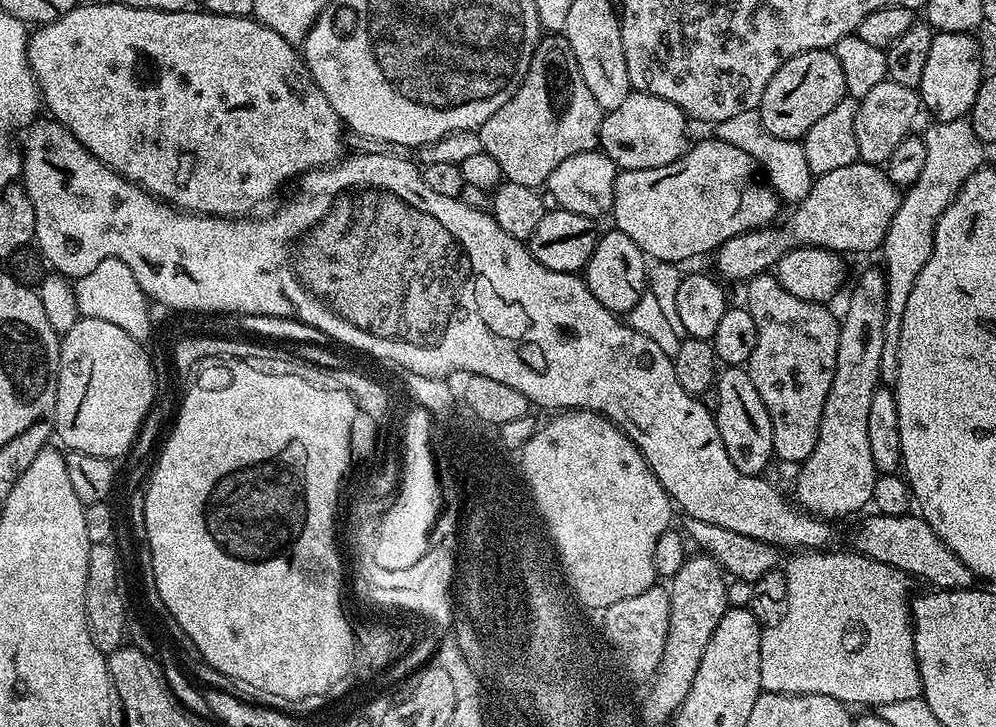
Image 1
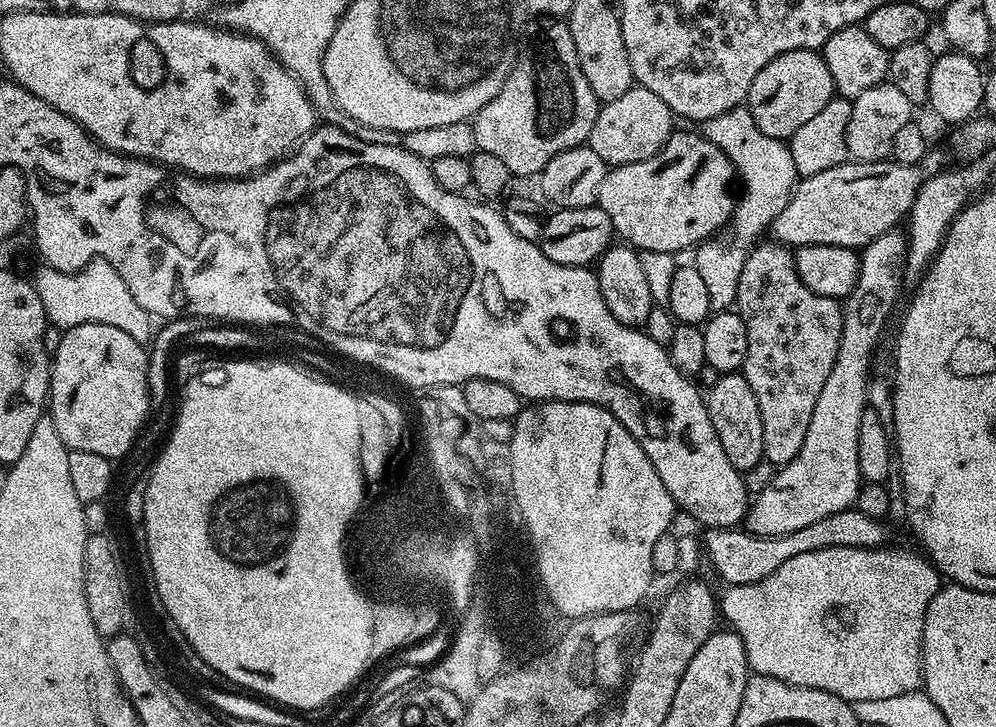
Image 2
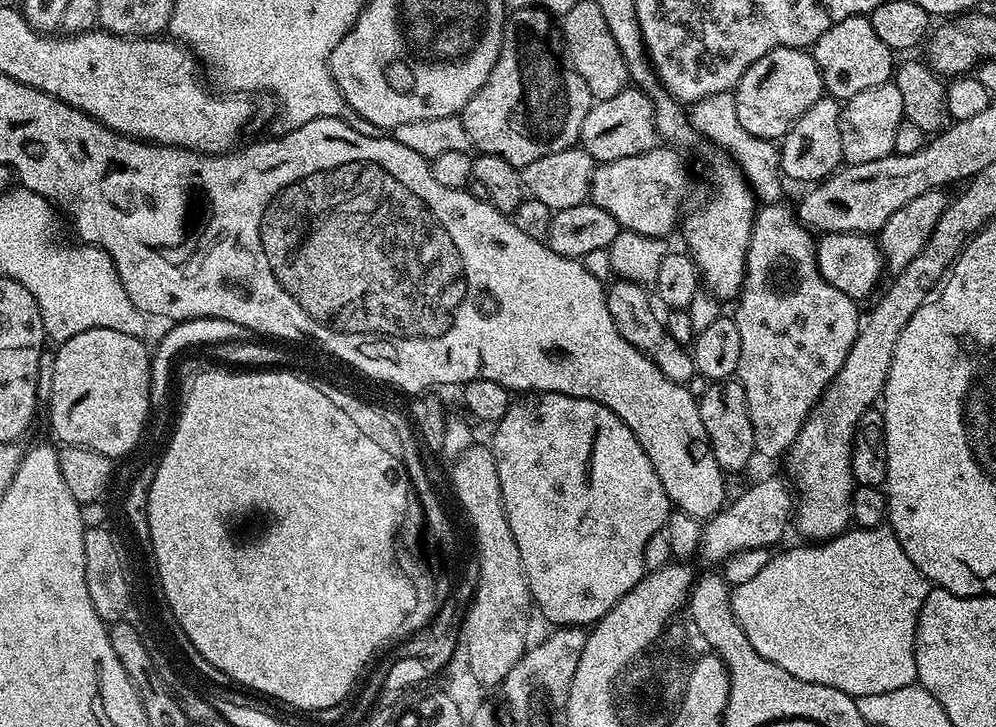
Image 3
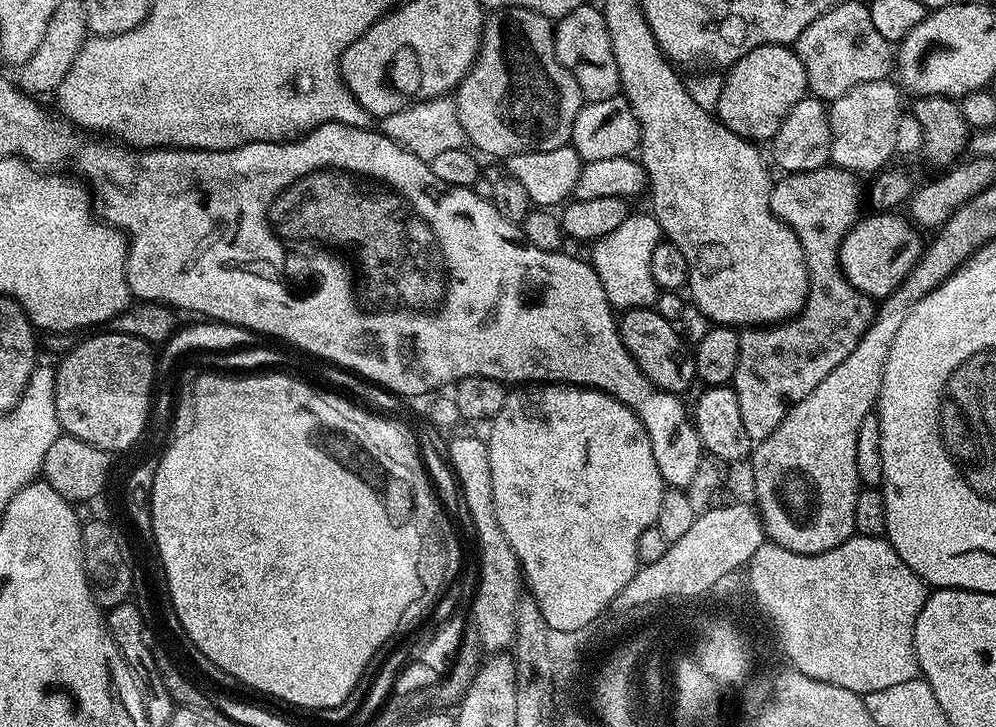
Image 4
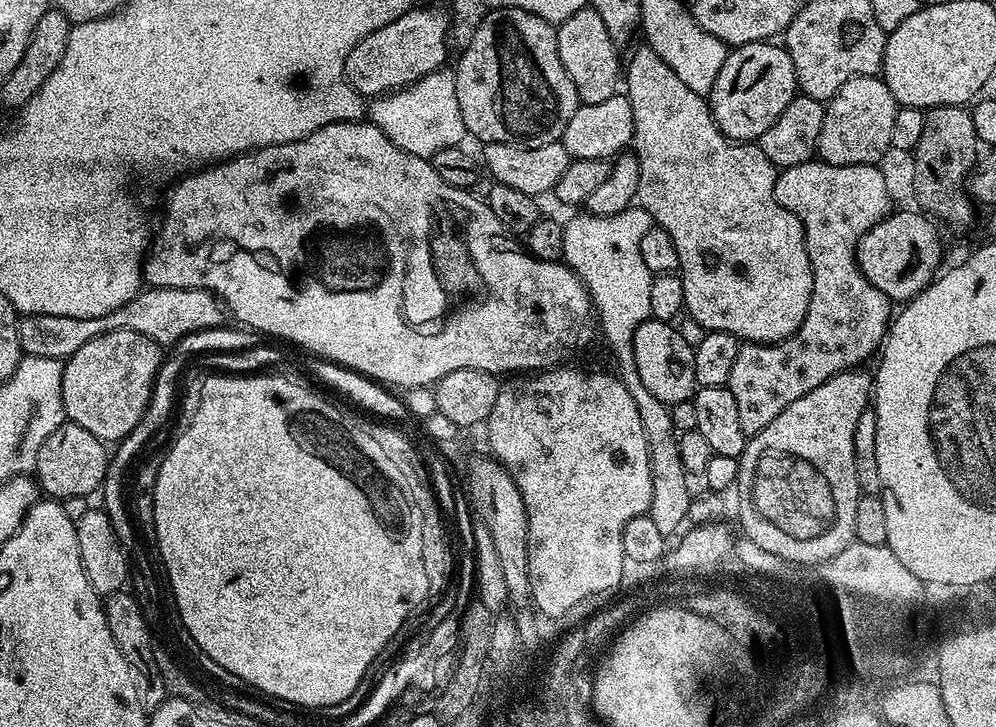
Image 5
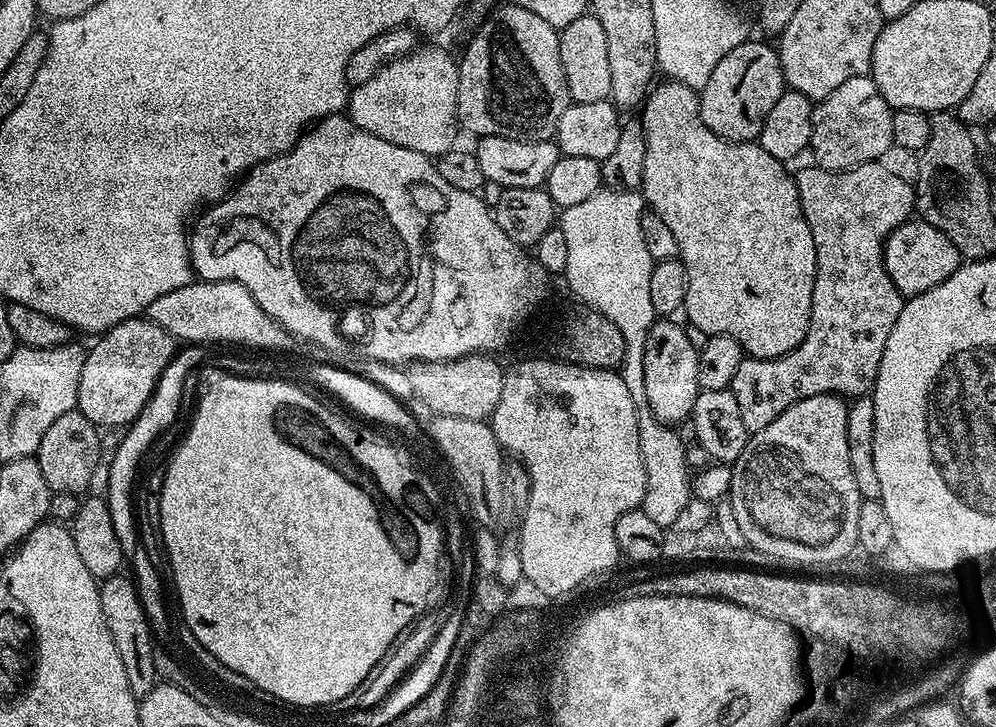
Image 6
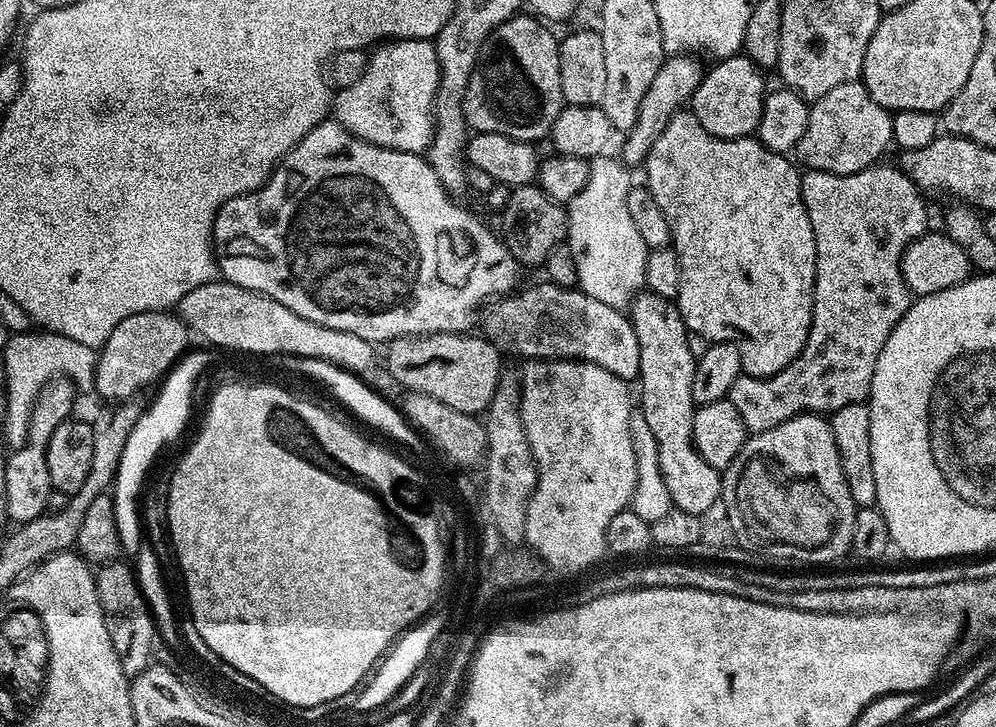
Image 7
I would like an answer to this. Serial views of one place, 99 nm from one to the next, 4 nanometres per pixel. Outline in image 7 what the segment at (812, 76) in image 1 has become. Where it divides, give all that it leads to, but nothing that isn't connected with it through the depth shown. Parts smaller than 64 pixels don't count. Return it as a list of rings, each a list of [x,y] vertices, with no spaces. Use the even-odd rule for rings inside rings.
[[[743,54],[727,56],[724,60],[715,61],[704,73],[698,90],[694,90],[690,101],[690,110],[702,122],[702,126],[710,134],[714,134],[723,140],[742,140],[751,137],[755,133],[762,118],[762,106],[766,87],[764,88],[765,73],[756,67],[756,63]]]

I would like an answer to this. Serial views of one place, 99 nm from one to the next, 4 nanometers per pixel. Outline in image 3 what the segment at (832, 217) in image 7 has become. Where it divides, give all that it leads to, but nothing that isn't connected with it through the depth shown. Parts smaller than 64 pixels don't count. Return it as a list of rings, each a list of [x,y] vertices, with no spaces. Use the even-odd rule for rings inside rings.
[[[784,203],[767,204],[756,213],[745,264],[744,286],[738,298],[740,305],[734,311],[738,335],[742,338],[742,358],[735,379],[739,380],[746,394],[756,452],[768,460],[775,456],[783,457],[794,438],[798,438],[828,384],[838,370],[842,370],[842,362],[846,362],[846,354],[850,354],[850,346],[854,346],[862,323],[862,312],[856,309],[859,308],[857,301],[822,278],[816,261],[817,241],[813,233],[802,223],[797,209]],[[784,263],[788,263],[792,271],[792,288],[788,289],[776,285],[775,272]]]

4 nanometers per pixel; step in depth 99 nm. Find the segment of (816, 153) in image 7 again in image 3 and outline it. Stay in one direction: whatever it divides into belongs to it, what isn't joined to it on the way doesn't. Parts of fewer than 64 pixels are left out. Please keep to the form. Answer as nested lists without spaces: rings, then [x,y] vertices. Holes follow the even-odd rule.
[[[894,82],[882,86],[870,86],[870,90],[862,90],[862,94],[854,94],[842,108],[840,113],[840,133],[842,134],[842,154],[848,164],[862,162],[878,162],[878,158],[886,158],[894,153],[894,133],[905,120],[902,110],[902,90]]]

